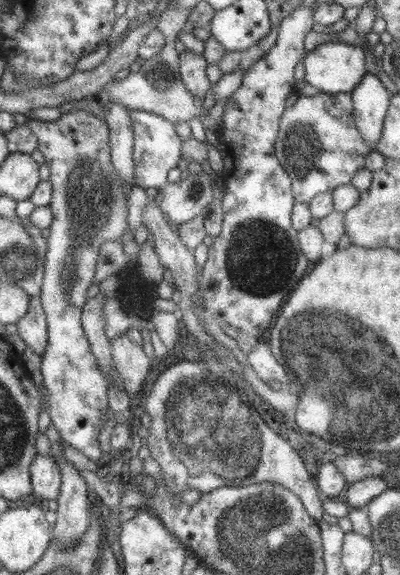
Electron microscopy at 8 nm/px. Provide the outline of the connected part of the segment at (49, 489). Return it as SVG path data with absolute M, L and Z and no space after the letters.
M39 454L33 460L32 484L36 498L56 500L60 496L62 473L54 457Z

